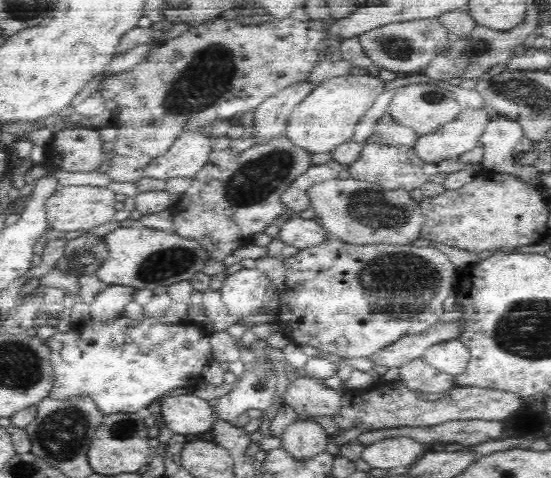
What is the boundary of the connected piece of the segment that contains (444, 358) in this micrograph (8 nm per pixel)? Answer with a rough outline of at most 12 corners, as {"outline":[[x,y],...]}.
{"outline":[[458,339],[430,345],[426,365],[456,376],[470,354]]}

